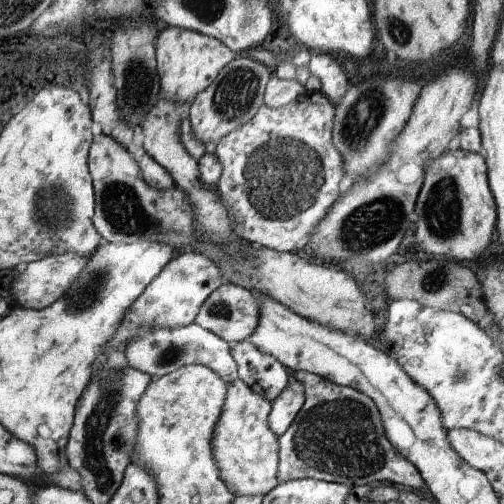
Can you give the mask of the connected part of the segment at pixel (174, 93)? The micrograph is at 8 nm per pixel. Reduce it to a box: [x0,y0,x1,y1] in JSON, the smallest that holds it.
[156,25,237,102]

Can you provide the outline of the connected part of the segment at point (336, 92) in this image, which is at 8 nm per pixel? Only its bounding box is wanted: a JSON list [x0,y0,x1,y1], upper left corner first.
[307,52,353,106]

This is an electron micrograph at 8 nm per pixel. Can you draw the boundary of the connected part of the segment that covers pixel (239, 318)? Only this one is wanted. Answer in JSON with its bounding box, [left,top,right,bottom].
[194,281,261,344]

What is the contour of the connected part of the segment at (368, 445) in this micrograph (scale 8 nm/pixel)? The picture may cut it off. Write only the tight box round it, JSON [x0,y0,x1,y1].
[277,371,425,490]

